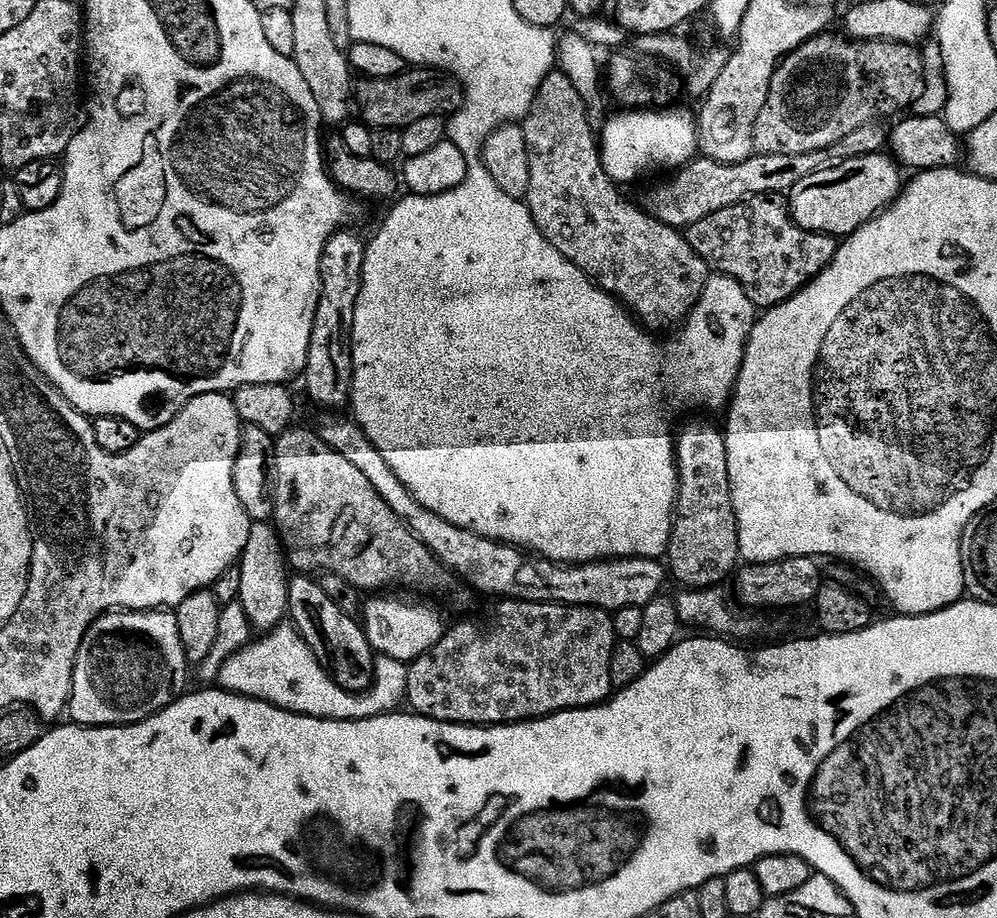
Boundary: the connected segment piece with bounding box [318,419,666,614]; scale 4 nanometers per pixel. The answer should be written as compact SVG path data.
M351 419L348 420L322 421L320 428L318 427L318 435L322 438L322 442L326 442L326 446L330 446L338 454L342 454L342 458L347 458L367 478L370 486L374 486L374 490L378 490L382 502L386 502L386 506L390 506L390 510L394 510L394 514L398 514L402 523L430 549L434 558L440 561L452 573L453 577L460 579L461 576L469 584L469 586L467 585L469 589L477 588L478 591L485 592L488 596L496 595L496 598L525 600L535 604L565 604L567 608L574 606L600 608L604 612L613 614L627 608L644 608L651 600L657 599L663 593L660 591L664 588L666 568L660 560L647 560L641 556L626 556L611 560L595 560L589 564L556 564L552 560L543 559L535 554L526 554L525 549L513 548L510 544L498 544L490 538L482 538L478 534L462 530L458 526L446 522L446 518L438 518L438 514L426 510L426 506L422 506L422 502L418 502L418 498L414 498L414 494L410 494L410 490L406 490L406 486L402 486L402 482L398 482L398 474L394 474L394 470L390 470L390 462L386 462L386 458L382 458L382 454L378 454L374 442L370 442L370 438L366 438L366 434L360 429L359 424Z

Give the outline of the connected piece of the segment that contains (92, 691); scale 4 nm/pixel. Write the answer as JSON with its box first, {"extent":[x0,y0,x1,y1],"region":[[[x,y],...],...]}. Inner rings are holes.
{"extent":[67,611,189,728],"region":[[[175,611],[108,612],[98,617],[82,638],[82,646],[76,655],[67,715],[71,723],[82,724],[86,728],[120,728],[123,724],[140,724],[185,695],[189,687],[188,671],[188,655],[186,650],[182,650],[182,634],[178,634]]]}

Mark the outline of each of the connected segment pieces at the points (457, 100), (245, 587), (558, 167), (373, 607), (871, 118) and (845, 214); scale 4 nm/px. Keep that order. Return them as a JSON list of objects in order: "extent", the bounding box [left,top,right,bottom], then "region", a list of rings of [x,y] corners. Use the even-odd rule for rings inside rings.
[{"extent":[354,67,463,130],"region":[[[413,67],[411,70],[405,70],[401,76],[394,78],[367,78],[361,79],[354,88],[354,108],[358,113],[359,119],[367,124],[369,128],[399,128],[403,130],[410,126],[410,122],[418,122],[418,118],[427,116],[444,116],[456,111],[463,103],[463,93],[460,83],[451,75],[441,74],[436,70],[425,70]]]},{"extent":[238,521,290,632],"region":[[[255,521],[238,561],[241,573],[239,601],[253,629],[269,632],[285,621],[289,602],[290,570],[280,536],[269,521]]]},{"extent":[522,70,710,334],"region":[[[559,70],[549,72],[531,112],[522,121],[526,150],[530,154],[530,190],[526,203],[538,230],[542,230],[554,250],[570,258],[599,288],[611,292],[645,328],[664,334],[660,332],[683,325],[699,302],[710,275],[708,263],[690,246],[681,229],[658,222],[639,203],[631,204],[620,193],[623,191],[602,166],[598,136],[588,118],[585,104],[570,78]]]},{"extent":[362,594,446,662],"region":[[[380,594],[375,598],[369,599],[372,600],[369,604],[367,601],[367,603],[363,605],[362,627],[364,633],[368,636],[368,640],[372,643],[373,653],[379,654],[381,657],[387,658],[392,662],[400,662],[396,660],[404,660],[403,662],[417,660],[418,657],[427,654],[427,652],[445,636],[446,623],[444,624],[444,620],[440,617],[438,609],[431,608],[428,604],[403,604],[402,601],[395,600],[392,596],[395,595]]]},{"extent":[754,30,924,154],"region":[[[829,30],[810,38],[780,61],[770,94],[754,126],[759,154],[810,154],[826,150],[858,126],[903,113],[924,88],[920,48],[889,40],[849,40]],[[895,112],[900,112],[896,113]]]},{"extent":[787,152,906,236],"region":[[[875,152],[830,170],[818,170],[810,178],[802,178],[798,186],[787,193],[788,209],[802,230],[821,232],[827,236],[853,236],[866,222],[876,219],[889,204],[899,198],[906,183],[902,169],[891,155]]]}]

